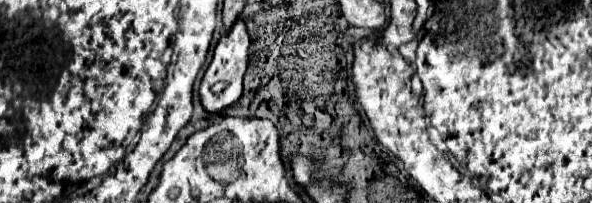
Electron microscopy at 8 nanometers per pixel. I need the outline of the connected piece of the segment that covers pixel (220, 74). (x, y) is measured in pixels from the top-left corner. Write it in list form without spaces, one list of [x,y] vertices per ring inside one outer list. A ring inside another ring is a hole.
[[[237,20],[235,26],[229,30],[229,34],[223,34],[217,48],[215,48],[215,54],[213,54],[213,62],[209,64],[209,68],[205,70],[203,78],[201,78],[201,86],[199,86],[199,96],[201,96],[201,104],[205,108],[205,112],[209,114],[219,114],[221,110],[225,110],[227,106],[231,106],[233,102],[237,102],[241,98],[241,92],[243,92],[243,68],[247,66],[249,58],[247,58],[247,50],[249,50],[249,34],[245,30],[245,24],[243,20]],[[215,82],[225,82],[227,88],[221,92],[221,94],[213,94],[211,92],[211,86]]]

